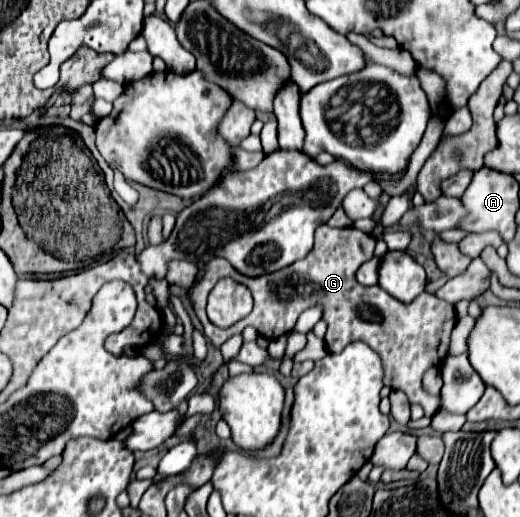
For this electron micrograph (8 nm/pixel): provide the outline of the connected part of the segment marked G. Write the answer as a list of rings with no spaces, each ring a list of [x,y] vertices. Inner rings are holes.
[[[319,225],[315,229],[315,245],[307,253],[305,259],[299,259],[279,271],[261,275],[261,277],[247,277],[241,275],[227,259],[211,259],[207,263],[207,271],[203,281],[193,289],[193,305],[195,313],[203,325],[203,335],[215,345],[223,345],[235,333],[241,333],[239,327],[221,329],[215,327],[205,313],[207,295],[215,287],[215,283],[223,277],[233,277],[235,281],[249,285],[255,305],[249,315],[249,325],[257,329],[267,341],[281,337],[283,333],[291,331],[295,319],[309,309],[311,305],[319,305],[323,309],[323,321],[327,321],[327,351],[339,353],[345,345],[353,341],[367,343],[377,355],[381,355],[383,363],[383,383],[391,389],[399,389],[407,395],[409,403],[419,403],[425,409],[425,415],[431,417],[439,407],[439,397],[429,395],[421,387],[423,373],[427,367],[439,367],[441,361],[447,357],[449,335],[455,327],[455,309],[451,303],[437,299],[435,295],[417,297],[413,303],[403,305],[387,295],[379,285],[363,287],[355,281],[355,271],[361,263],[369,261],[375,251],[375,237],[363,233],[355,227],[333,229],[327,225]]]

